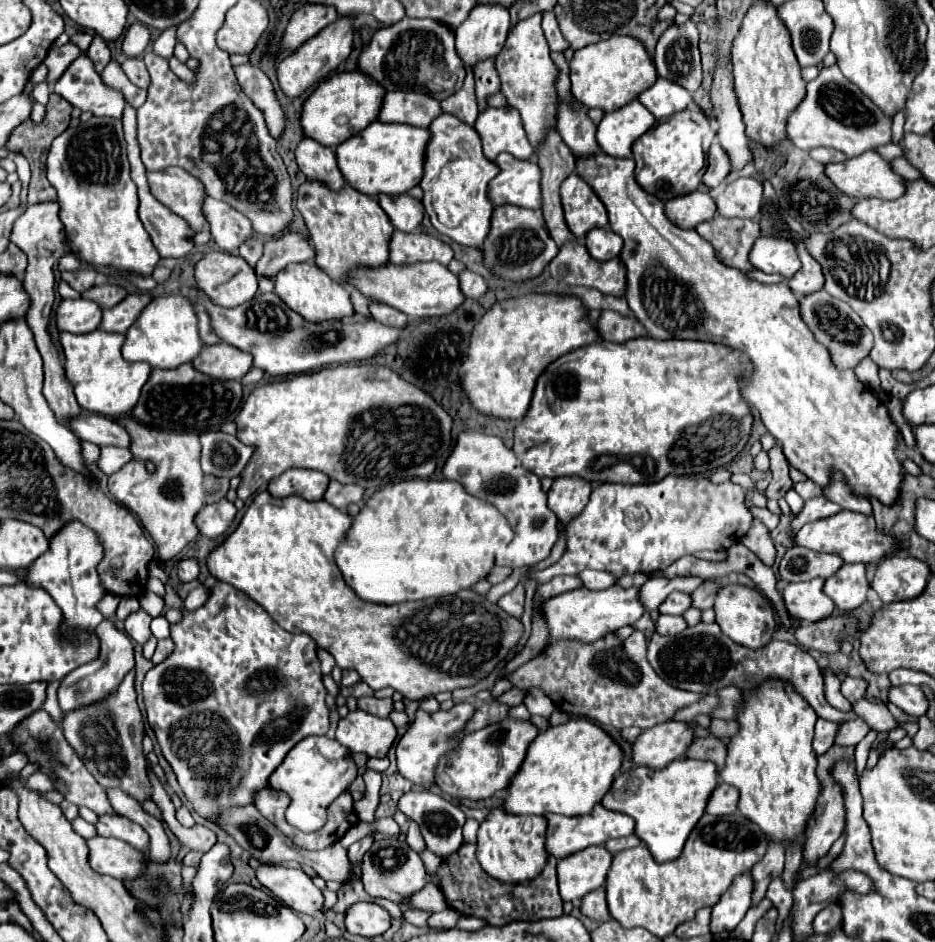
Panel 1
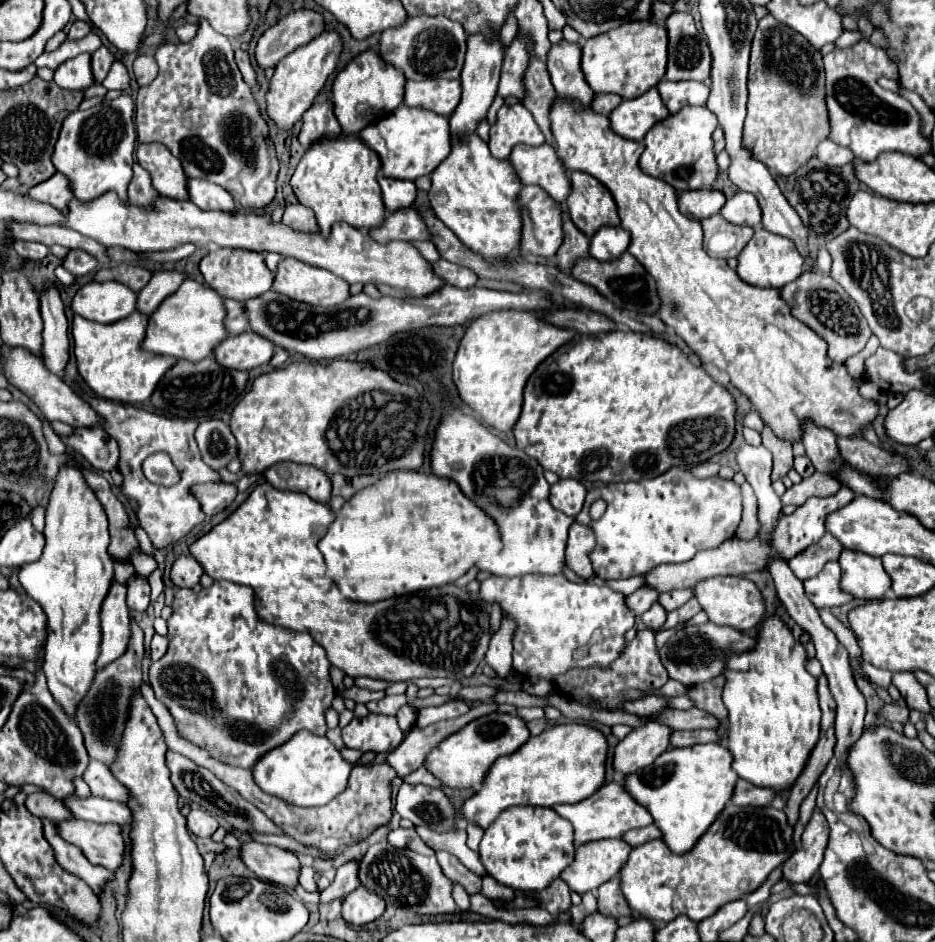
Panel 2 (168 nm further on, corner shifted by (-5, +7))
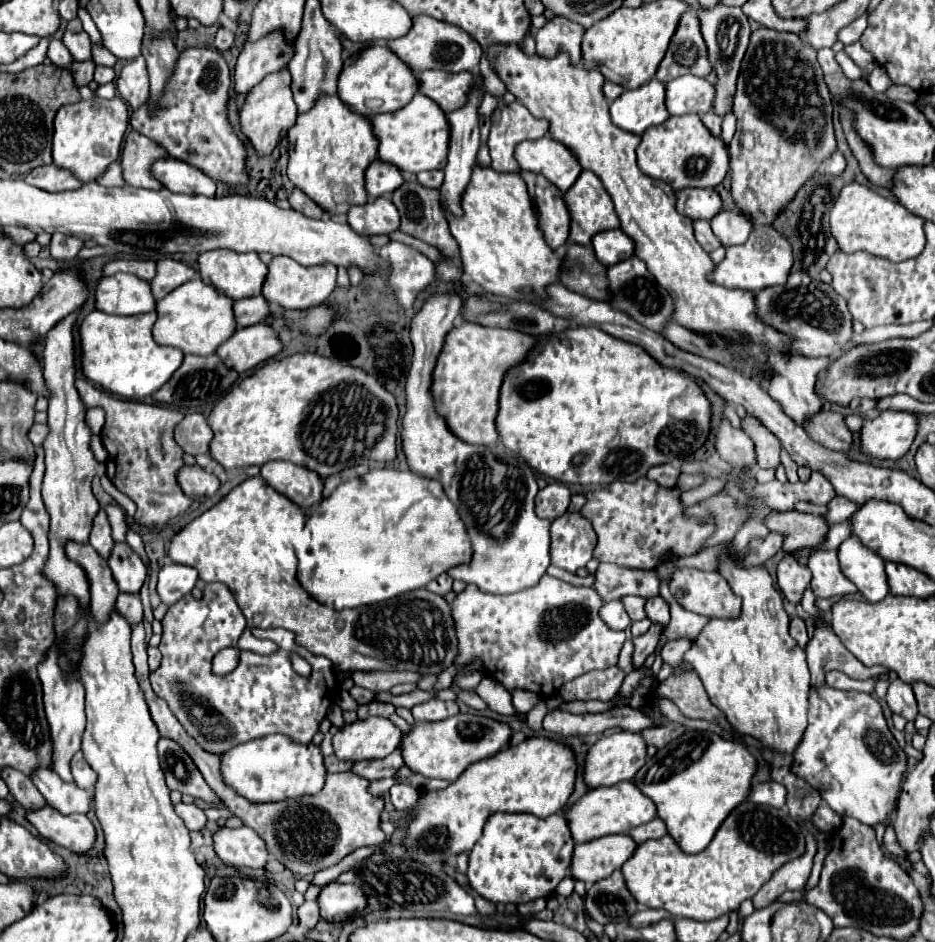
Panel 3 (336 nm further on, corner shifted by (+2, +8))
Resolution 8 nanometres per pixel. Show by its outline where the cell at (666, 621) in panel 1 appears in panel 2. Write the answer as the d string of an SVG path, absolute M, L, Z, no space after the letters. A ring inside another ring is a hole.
M652 604L652 608L648 612L642 614L642 620L648 628L652 630L660 630L664 626L664 620L666 620L668 612L664 612L664 608L660 608L660 604Z

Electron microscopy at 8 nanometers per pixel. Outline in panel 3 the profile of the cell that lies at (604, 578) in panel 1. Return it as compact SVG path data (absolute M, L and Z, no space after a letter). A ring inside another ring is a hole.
M567 511L551 523L551 563L575 573L593 557L597 533L579 511Z

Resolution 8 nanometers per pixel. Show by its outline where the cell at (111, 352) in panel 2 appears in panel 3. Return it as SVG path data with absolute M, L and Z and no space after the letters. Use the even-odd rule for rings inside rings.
M103 311L89 313L79 327L85 377L101 389L123 399L143 399L147 395L153 395L161 385L171 379L173 371L181 367L185 357L179 349L157 345L153 341L151 329L155 321L155 311L133 317L119 317Z

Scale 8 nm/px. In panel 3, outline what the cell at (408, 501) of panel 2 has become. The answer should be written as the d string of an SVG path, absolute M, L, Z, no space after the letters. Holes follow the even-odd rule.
M371 469L363 477L353 477L337 485L307 517L305 529L311 535L309 555L297 553L297 579L309 595L337 611L381 603L403 595L405 591L421 589L449 567L467 563L471 557L465 525L461 523L455 505L445 497L441 483L413 471Z

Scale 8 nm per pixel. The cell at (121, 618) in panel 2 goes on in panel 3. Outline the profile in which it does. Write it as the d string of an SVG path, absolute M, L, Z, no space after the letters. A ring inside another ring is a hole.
M65 543L65 555L67 559L81 565L87 573L89 581L89 593L91 593L91 609L97 621L109 619L109 613L113 611L113 605L117 601L117 583L107 567L107 561L89 545L89 543Z

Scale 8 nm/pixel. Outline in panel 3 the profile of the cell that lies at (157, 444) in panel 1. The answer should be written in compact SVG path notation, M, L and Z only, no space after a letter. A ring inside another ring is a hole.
M85 377L77 379L77 389L87 407L99 405L107 413L101 431L101 441L109 453L107 477L119 491L135 501L135 521L141 525L165 523L167 519L185 511L191 505L191 499L181 491L181 487L177 487L177 471L185 465L181 459L183 451L173 441L173 429L183 419L183 413L163 405L121 401L107 391L97 389Z

